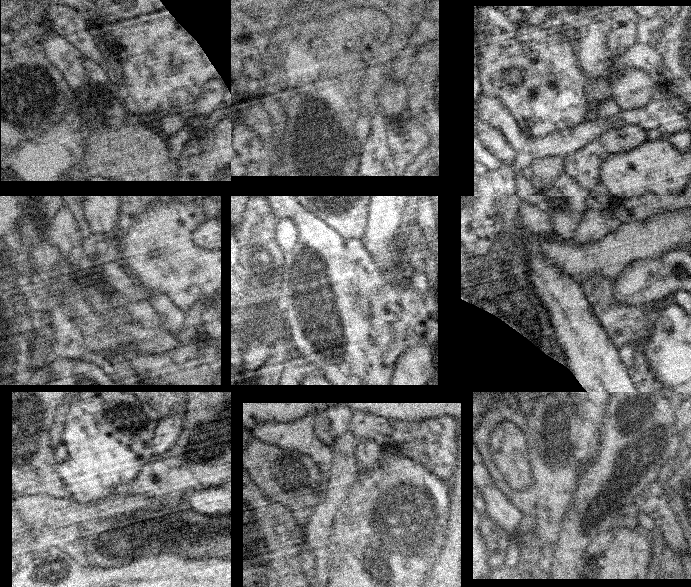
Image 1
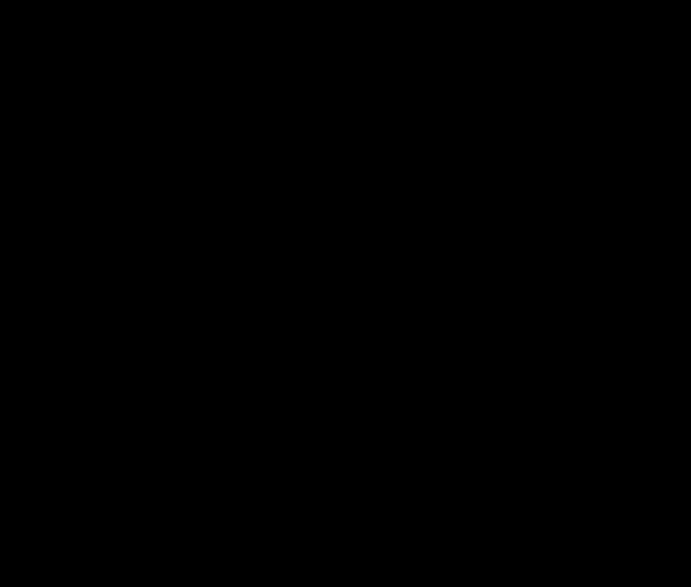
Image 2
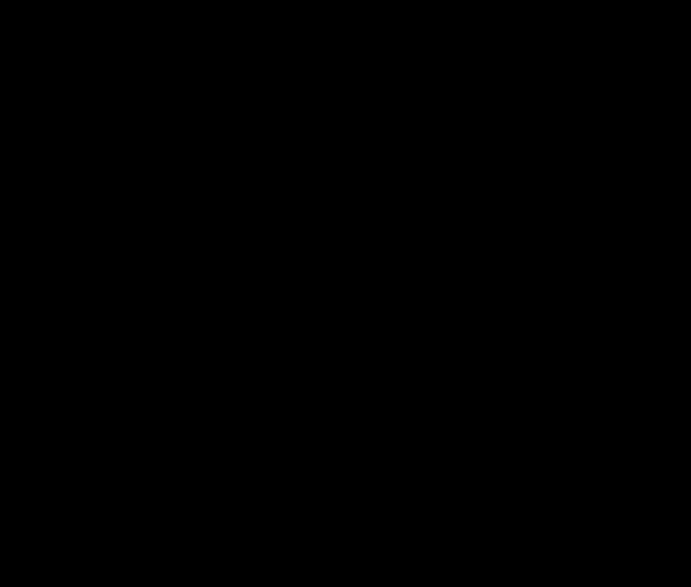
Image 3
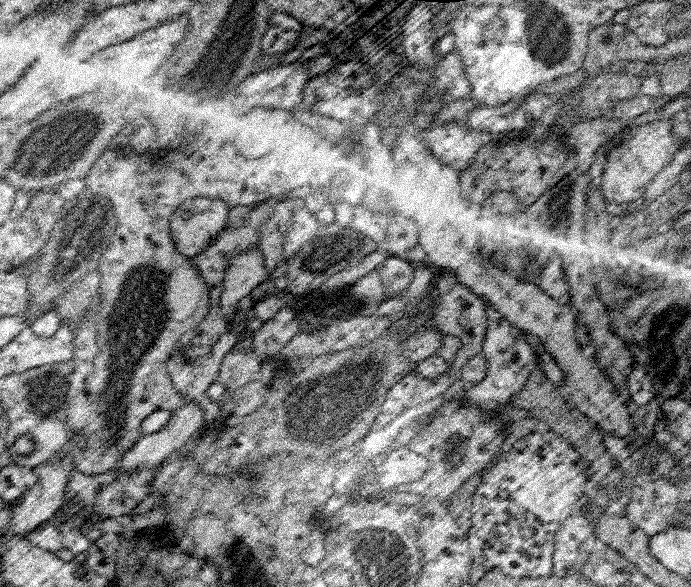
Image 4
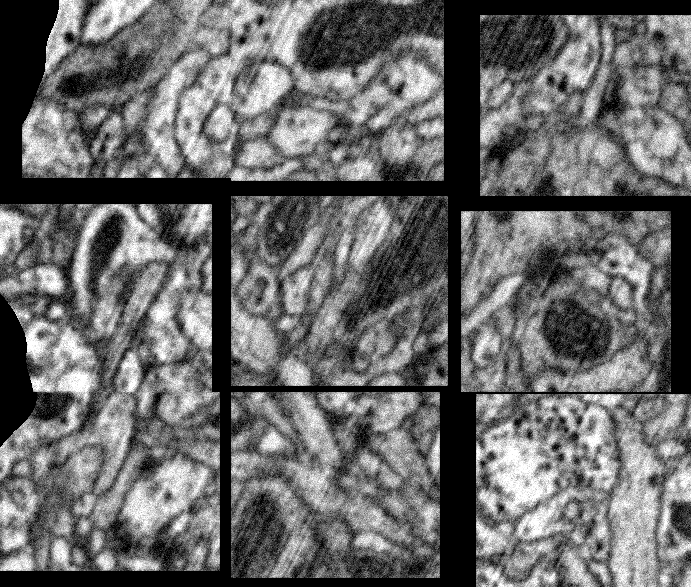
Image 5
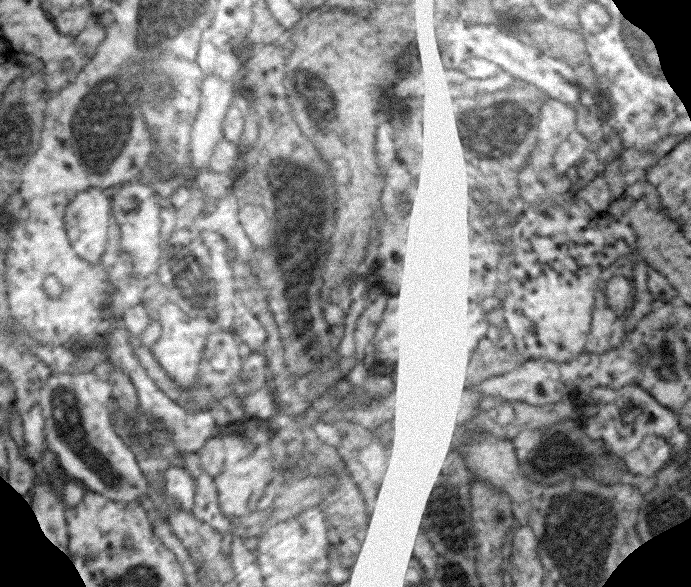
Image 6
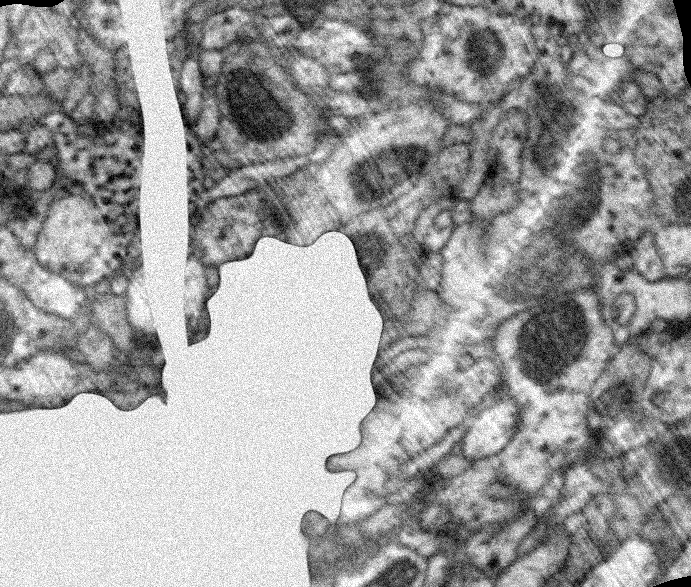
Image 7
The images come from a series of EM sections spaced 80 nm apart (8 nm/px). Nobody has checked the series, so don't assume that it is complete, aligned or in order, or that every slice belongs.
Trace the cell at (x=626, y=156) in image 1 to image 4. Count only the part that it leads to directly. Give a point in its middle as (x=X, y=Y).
(x=510, y=360)

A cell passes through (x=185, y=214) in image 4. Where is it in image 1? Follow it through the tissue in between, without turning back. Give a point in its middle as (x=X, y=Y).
(x=101, y=202)

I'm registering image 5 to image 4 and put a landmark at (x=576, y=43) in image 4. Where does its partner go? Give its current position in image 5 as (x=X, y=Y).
(x=50, y=421)

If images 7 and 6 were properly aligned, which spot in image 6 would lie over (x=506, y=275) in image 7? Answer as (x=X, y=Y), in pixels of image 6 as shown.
(x=163, y=103)

